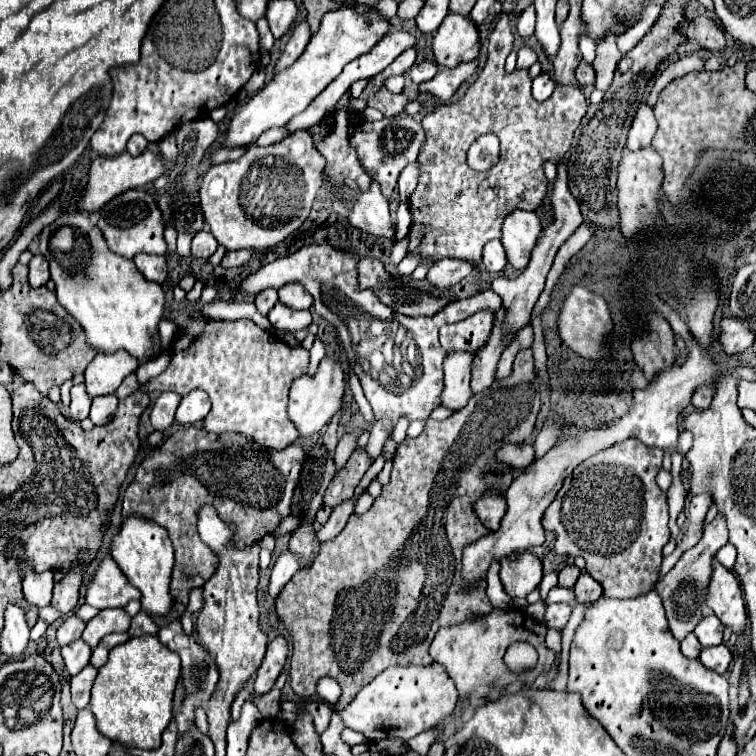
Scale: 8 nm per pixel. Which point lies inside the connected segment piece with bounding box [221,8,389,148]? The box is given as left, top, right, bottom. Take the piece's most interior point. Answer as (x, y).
(342, 36)

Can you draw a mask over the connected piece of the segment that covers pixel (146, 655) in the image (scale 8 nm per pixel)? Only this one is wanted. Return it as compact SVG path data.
M145 634L145 636L135 636L129 638L123 644L117 644L109 652L107 664L99 670L93 692L91 692L91 702L89 708L95 714L97 728L111 740L119 740L125 746L137 746L145 750L153 750L161 746L161 734L167 728L171 720L171 702L173 702L173 690L177 684L177 678L181 674L181 660L175 652L165 648L157 636Z

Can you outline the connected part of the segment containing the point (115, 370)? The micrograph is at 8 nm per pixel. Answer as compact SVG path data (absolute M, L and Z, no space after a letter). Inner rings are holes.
M127 352L97 354L85 368L85 388L91 398L113 394L123 378L137 370L137 360L131 360Z

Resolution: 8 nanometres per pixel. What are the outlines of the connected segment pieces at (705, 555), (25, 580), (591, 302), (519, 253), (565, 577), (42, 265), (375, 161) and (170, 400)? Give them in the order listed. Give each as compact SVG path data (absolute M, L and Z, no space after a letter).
M717 514L713 522L705 524L703 536L697 542L697 546L693 546L687 552L683 552L683 556L673 566L673 570L663 580L659 580L657 592L659 592L661 600L663 600L667 620L669 620L669 628L671 628L671 632L673 632L673 636L677 640L683 640L689 632L693 632L693 628L701 620L701 604L705 602L705 584L709 582L709 572L711 572L709 564L711 564L711 558L717 554L717 550L721 546L725 546L725 544L727 544L725 516Z
M19 560L20 572L22 574L22 590L27 604L33 604L37 608L47 606L51 600L51 590L54 587L53 572L45 570L39 574L32 571L28 562Z
M573 286L571 294L563 300L561 312L559 312L559 320L557 320L557 330L561 340L579 356L589 358L589 360L597 360L603 358L607 352L603 350L603 340L605 334L609 334L613 330L613 322L611 322L611 314L607 308L607 302L603 296L591 292L587 286Z
M513 210L503 222L503 248L507 252L507 262L521 270L529 262L529 252L541 234L541 222L535 212Z
M565 566L561 572L559 572L559 586L565 586L565 588L573 588L575 580L579 578L579 568L577 566Z
M37 254L29 262L29 284L37 288L43 286L47 280L49 280L49 264L41 254Z
M393 116L393 118L383 118L379 122L361 122L361 132L355 132L351 140L351 148L357 150L363 168L369 172L369 176L377 176L385 196L389 196L397 186L401 170L419 158L423 144L425 144L425 130L411 116Z
M161 392L161 396L157 398L153 410L151 410L151 424L155 430L165 432L169 430L169 426L175 420L175 410L179 406L181 396L177 392Z

